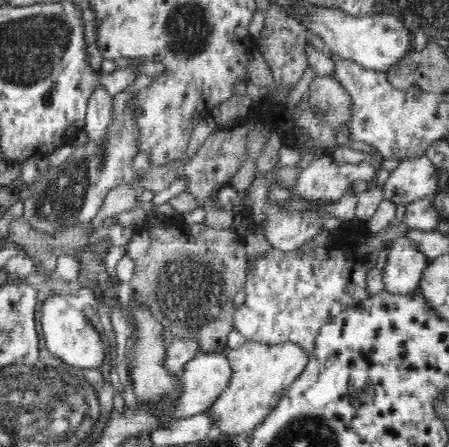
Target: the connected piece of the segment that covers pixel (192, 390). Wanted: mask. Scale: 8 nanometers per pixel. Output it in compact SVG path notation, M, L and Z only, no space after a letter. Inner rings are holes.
M200 351L196 354L194 360L186 362L180 372L180 377L182 377L182 398L180 398L180 402L176 402L172 406L168 404L164 408L166 415L172 415L174 418L186 418L196 414L206 413L208 408L212 408L214 402L222 396L222 392L225 392L226 388L230 386L232 374L234 374L232 363L230 363L226 351L211 353ZM168 409L170 409L170 412L167 412Z

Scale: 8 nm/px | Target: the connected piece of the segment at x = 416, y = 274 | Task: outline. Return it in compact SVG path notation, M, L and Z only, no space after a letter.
M402 236L391 241L382 282L394 293L406 294L419 288L431 259L418 249L418 243Z

